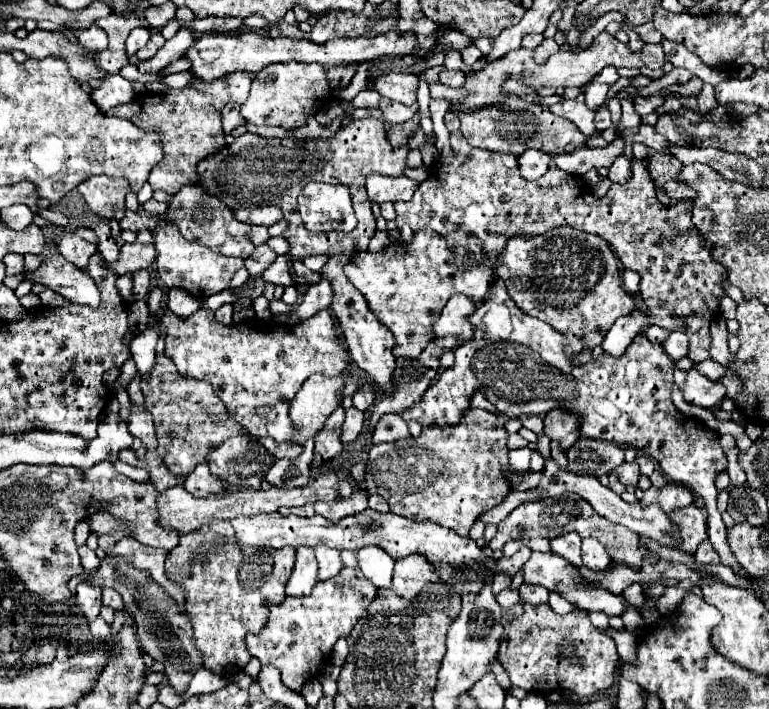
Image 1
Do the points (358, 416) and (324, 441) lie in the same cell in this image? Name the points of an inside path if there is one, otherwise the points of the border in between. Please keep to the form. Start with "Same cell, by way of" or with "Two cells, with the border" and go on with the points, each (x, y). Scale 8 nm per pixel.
Two cells, with the border (345, 411), (345, 421), (342, 425), (342, 434), (340, 437), (342, 443), (345, 446)

